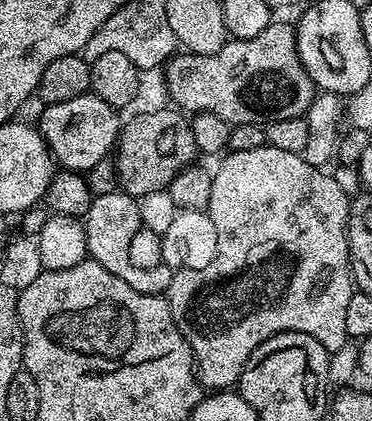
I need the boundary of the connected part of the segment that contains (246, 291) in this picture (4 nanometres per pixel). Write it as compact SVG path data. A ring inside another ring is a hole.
M263 146L259 149L243 149L242 151L229 151L220 160L222 161L213 171L211 181L211 201L209 202L208 215L214 222L218 233L218 249L206 268L189 269L180 268L174 270L173 280L167 292L171 317L183 333L187 345L193 351L193 358L197 368L197 378L201 380L205 389L229 389L240 384L241 374L255 349L267 341L267 337L278 335L281 331L298 331L307 333L323 345L323 349L330 353L341 350L347 346L349 334L347 333L346 310L351 302L355 290L353 282L353 268L349 261L349 205L350 196L345 196L345 191L332 179L328 170L312 167L305 160L304 154L286 153L284 149L275 149L271 146Z

